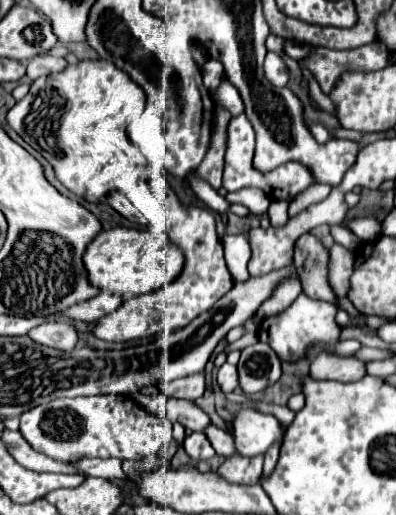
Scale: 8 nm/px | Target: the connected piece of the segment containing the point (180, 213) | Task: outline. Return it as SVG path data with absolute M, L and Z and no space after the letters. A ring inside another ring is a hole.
M174 196L164 202L164 222L172 244L176 244L184 254L184 268L180 276L174 282L164 284L160 290L124 300L118 310L98 320L92 330L96 338L106 342L128 342L160 332L180 330L188 326L188 322L192 322L196 316L208 312L210 306L214 306L214 302L218 302L234 286L234 280L224 262L222 242L216 234L212 212L196 206L184 206Z

